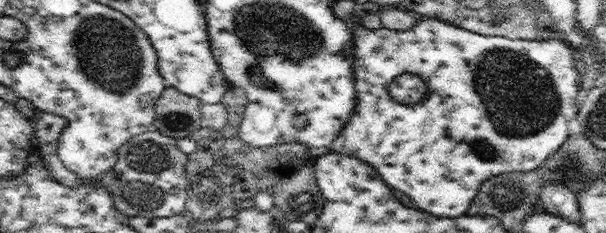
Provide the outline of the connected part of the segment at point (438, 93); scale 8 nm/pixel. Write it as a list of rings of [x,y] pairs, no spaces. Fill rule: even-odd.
[[[424,18],[410,30],[395,31],[384,27],[377,30],[369,29],[356,24],[351,29],[351,42],[353,42],[355,97],[357,97],[355,110],[339,136],[333,141],[331,151],[346,156],[355,157],[371,165],[382,176],[382,179],[393,189],[405,192],[414,202],[415,207],[440,217],[460,217],[465,215],[471,206],[472,200],[477,196],[480,186],[493,176],[511,172],[530,172],[542,166],[567,139],[567,124],[577,116],[580,92],[580,69],[576,60],[571,56],[571,48],[549,34],[541,40],[509,39],[503,36],[483,36],[469,30],[459,28],[455,24],[433,18]],[[405,73],[419,76],[427,84],[427,97],[412,106],[400,104],[389,95],[389,84]]]

